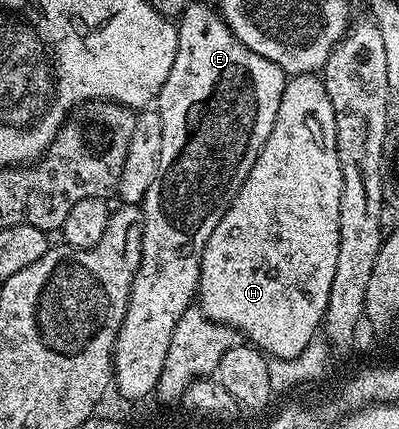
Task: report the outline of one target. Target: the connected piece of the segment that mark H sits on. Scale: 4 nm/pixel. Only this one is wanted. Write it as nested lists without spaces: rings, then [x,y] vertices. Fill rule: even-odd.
[[[318,73],[297,74],[288,77],[281,104],[277,108],[277,120],[273,124],[273,132],[269,140],[259,150],[257,160],[237,196],[231,201],[231,207],[221,216],[221,224],[213,228],[213,236],[205,244],[201,252],[199,265],[199,288],[197,305],[209,316],[209,320],[220,322],[244,335],[246,341],[271,358],[292,358],[310,344],[311,339],[320,333],[323,317],[329,304],[329,288],[333,288],[333,272],[337,272],[337,244],[339,243],[339,209],[341,208],[341,164],[337,160],[337,128],[333,104],[329,104],[329,92],[325,92],[325,84]]]

